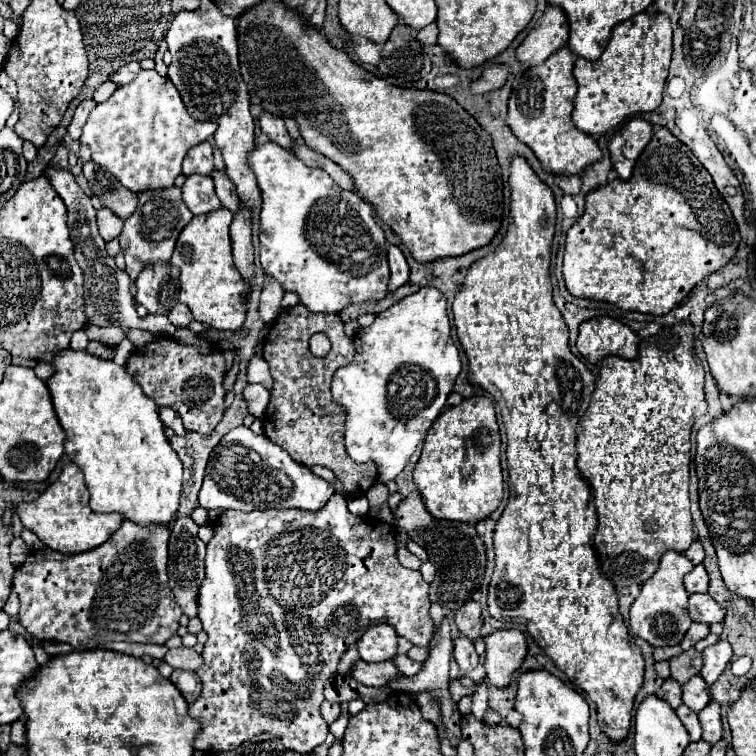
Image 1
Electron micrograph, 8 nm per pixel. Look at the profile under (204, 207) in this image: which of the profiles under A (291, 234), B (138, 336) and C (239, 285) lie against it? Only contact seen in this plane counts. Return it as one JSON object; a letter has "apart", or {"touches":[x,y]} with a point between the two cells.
{"A":"apart","B":"apart","C":{"touches":[208,212]}}

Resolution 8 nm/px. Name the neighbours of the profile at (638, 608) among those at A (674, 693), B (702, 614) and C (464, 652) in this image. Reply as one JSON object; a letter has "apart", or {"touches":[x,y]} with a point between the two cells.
{"A":"apart","B":{"touches":[688,610]},"C":"apart"}

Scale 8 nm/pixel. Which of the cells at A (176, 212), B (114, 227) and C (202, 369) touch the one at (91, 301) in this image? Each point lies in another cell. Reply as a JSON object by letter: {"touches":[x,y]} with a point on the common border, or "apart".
{"A":{"touches":[129,276]},"B":{"touches":[97,228]},"C":{"touches":[164,335]}}

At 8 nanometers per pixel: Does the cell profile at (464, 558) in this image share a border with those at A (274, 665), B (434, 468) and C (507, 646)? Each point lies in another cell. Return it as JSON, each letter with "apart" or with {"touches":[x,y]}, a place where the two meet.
{"A":{"touches":[428,594]},"B":{"touches":[440,518]},"C":"apart"}

